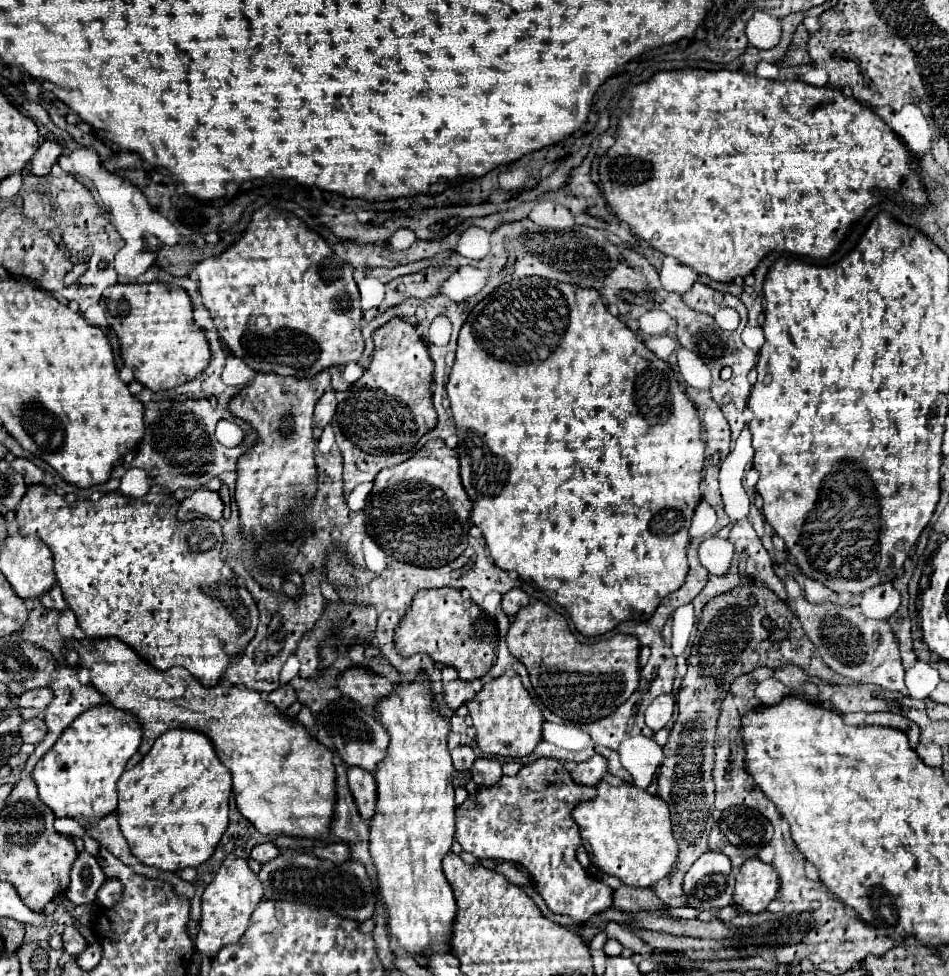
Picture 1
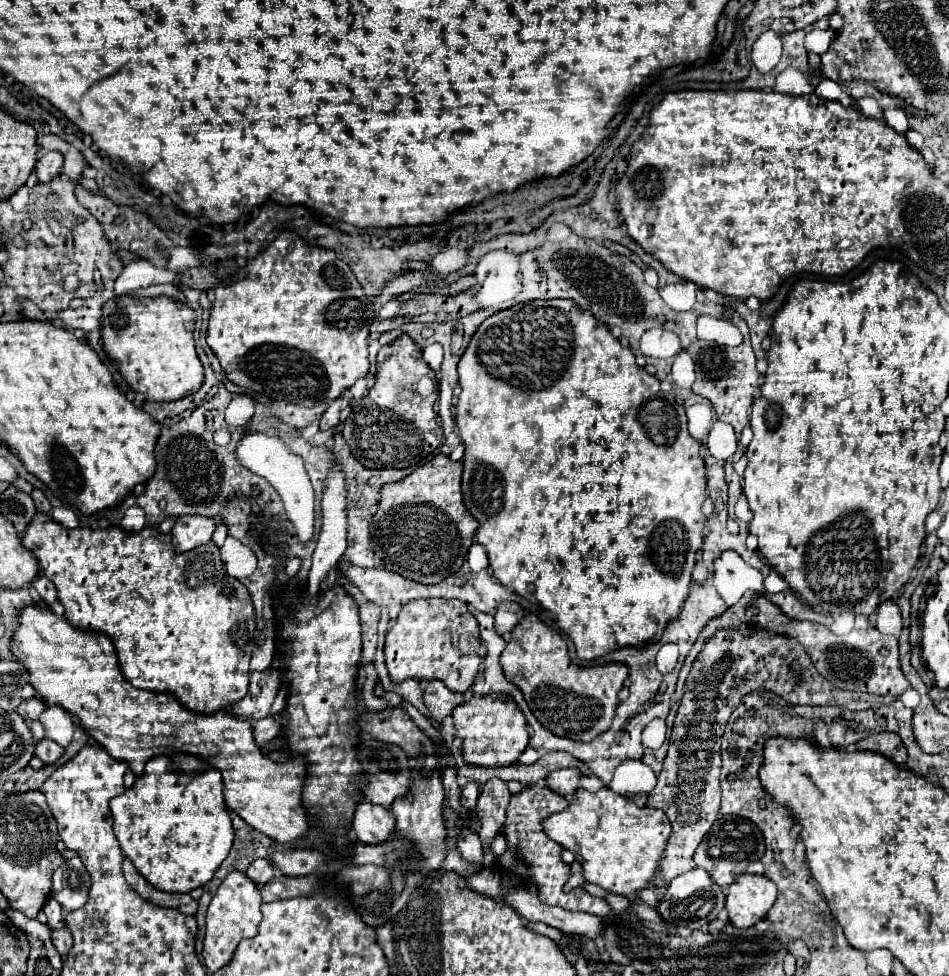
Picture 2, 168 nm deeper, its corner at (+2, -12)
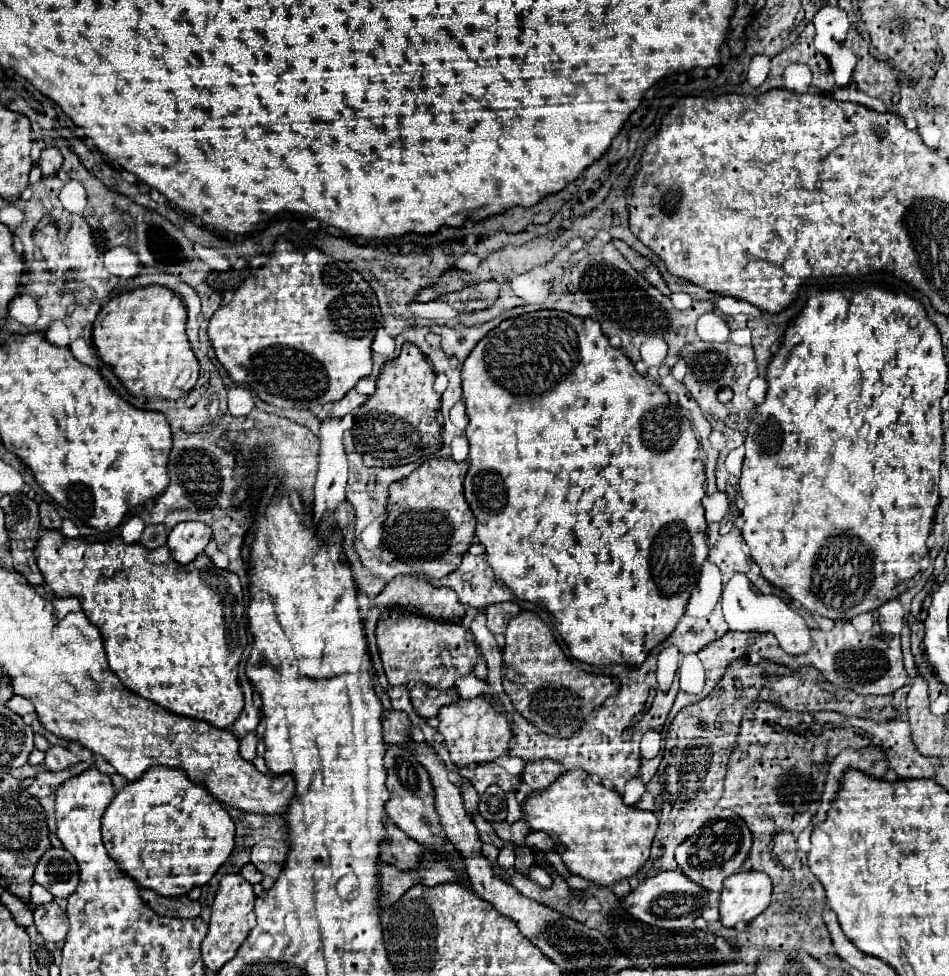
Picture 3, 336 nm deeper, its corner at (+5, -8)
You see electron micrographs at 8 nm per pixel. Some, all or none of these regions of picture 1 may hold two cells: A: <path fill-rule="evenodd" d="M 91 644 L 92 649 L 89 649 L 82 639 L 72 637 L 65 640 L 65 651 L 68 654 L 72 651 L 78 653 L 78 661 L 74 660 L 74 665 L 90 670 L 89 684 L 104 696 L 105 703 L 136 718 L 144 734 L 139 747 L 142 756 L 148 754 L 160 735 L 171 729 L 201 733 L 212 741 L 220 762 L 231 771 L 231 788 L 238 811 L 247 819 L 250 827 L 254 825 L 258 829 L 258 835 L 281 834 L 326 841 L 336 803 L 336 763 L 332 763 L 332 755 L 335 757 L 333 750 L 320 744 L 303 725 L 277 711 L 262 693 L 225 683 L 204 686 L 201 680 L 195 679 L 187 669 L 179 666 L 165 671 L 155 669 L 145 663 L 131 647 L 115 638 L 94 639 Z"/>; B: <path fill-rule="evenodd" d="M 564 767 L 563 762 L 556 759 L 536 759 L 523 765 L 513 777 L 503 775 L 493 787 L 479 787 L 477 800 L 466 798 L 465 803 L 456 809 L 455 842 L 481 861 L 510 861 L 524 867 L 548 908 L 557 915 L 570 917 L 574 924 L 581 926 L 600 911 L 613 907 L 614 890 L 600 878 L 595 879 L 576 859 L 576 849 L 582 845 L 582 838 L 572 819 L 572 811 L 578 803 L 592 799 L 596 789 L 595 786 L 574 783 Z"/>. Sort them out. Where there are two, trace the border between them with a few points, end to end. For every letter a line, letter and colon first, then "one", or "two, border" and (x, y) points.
A: one
B: one

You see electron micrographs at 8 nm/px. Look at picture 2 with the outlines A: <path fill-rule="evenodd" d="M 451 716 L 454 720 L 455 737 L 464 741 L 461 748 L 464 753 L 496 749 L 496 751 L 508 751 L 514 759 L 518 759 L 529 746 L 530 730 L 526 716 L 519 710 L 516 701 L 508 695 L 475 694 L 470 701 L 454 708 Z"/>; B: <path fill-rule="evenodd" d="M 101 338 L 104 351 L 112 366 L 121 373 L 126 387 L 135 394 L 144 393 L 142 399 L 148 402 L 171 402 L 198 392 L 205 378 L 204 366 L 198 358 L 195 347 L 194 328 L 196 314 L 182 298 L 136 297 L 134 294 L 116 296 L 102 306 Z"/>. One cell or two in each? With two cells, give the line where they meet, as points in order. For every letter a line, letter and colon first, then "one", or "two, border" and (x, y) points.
A: one
B: one

